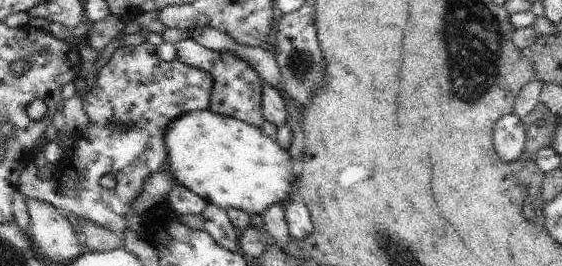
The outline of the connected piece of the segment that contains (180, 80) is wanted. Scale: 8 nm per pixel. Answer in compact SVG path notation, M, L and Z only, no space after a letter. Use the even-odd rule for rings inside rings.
M152 39L140 46L124 46L113 52L109 62L101 68L96 77L95 87L82 97L82 108L89 122L79 136L76 136L77 148L73 150L71 159L62 161L55 174L47 180L37 176L38 169L33 164L25 166L17 182L18 191L28 198L55 206L63 214L87 218L119 236L122 236L125 230L135 231L139 235L144 232L147 218L133 208L133 200L141 194L145 178L157 172L167 160L165 130L171 120L177 120L179 116L207 110L213 86L213 79L207 72L190 68L176 59L164 62L157 55L156 47L156 40ZM105 173L116 175L115 188L108 190L101 187L99 181Z

